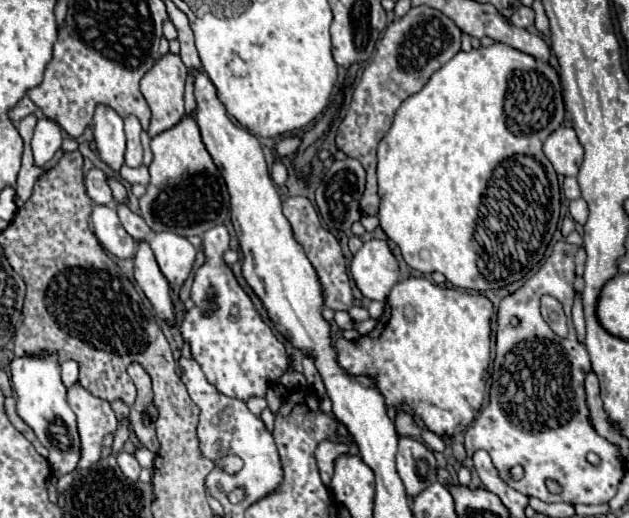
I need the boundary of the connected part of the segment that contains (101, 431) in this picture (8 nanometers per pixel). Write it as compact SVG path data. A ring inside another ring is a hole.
M79 381L67 389L67 401L77 415L81 435L81 461L77 469L87 469L101 457L101 443L107 433L117 431L117 419L107 401L91 395Z

